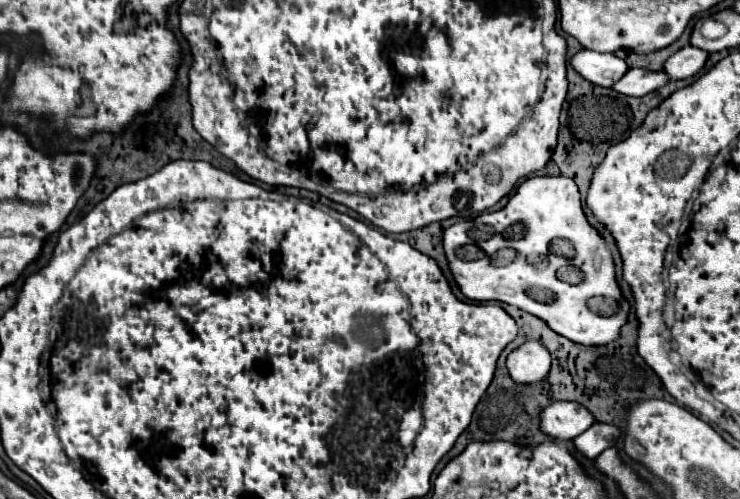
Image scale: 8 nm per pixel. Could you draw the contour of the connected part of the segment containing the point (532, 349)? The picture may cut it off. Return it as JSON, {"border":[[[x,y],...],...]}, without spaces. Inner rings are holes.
{"border":[[[527,340],[507,356],[507,370],[517,384],[541,382],[551,368],[551,354],[539,340]]]}

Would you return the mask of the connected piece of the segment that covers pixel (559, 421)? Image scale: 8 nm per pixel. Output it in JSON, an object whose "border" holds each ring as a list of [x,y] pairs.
{"border":[[[551,402],[541,412],[541,428],[553,440],[571,440],[583,434],[595,418],[587,408],[575,402]]]}

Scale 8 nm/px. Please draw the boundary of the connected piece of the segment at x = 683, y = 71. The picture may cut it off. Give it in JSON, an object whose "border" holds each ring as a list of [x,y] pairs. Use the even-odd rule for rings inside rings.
{"border":[[[685,46],[679,52],[675,52],[663,66],[663,70],[673,78],[673,80],[683,80],[695,76],[703,66],[705,60],[709,58],[709,52],[703,52],[701,48],[695,46]]]}

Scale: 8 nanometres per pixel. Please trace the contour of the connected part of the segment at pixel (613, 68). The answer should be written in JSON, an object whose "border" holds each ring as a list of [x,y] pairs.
{"border":[[[581,50],[571,58],[573,68],[589,82],[599,86],[613,86],[629,70],[627,62],[609,52]]]}

